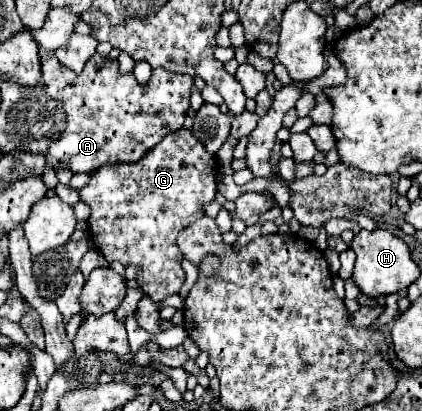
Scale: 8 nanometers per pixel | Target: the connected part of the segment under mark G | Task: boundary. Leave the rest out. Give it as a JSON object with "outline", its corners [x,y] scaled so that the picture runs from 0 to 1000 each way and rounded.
{"outline":[[[431,309],[393,328],[384,348],[355,363],[322,397],[246,401],[242,411],[227,411],[223,421],[213,421],[209,450],[190,460],[190,489],[213,499],[218,509],[209,552],[227,606],[256,635],[322,645],[322,684],[332,684],[332,703],[374,737],[384,737],[403,718],[417,718],[441,679],[441,664],[431,655],[431,616],[417,596],[417,577],[441,547],[469,538],[483,523],[483,494],[512,484],[512,406],[512,382],[498,377],[469,338],[460,338],[450,314]]]}

